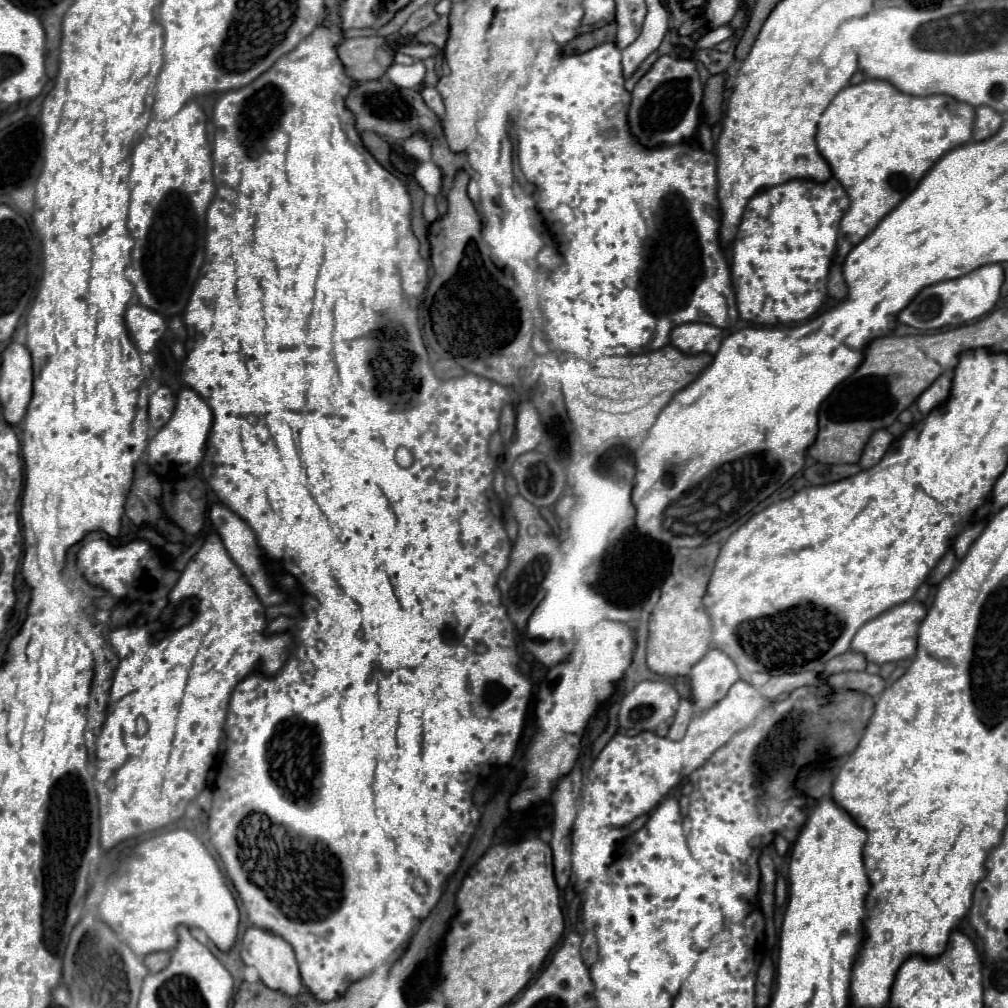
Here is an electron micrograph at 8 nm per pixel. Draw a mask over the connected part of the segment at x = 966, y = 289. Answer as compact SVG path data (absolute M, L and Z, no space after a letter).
M987 264L987 266L981 266L961 278L927 286L899 314L899 322L909 324L913 328L941 328L945 324L965 324L969 320L977 320L995 308L999 294L1001 294L1003 280L1005 280L1003 266L1001 264Z

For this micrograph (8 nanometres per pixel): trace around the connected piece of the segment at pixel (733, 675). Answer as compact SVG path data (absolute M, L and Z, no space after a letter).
M709 650L689 674L695 710L701 712L717 704L721 698L725 698L725 694L737 680L739 672L733 660L721 650Z

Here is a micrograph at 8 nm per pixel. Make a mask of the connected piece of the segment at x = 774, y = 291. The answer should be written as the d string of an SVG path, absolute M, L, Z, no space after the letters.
M791 180L749 200L731 248L731 278L743 320L777 326L809 320L822 309L837 230L847 208L849 198L835 180L827 184Z

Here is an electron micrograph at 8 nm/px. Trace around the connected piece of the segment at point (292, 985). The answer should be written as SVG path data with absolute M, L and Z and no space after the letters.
M249 926L243 934L243 942L241 942L241 958L247 966L255 966L261 982L273 990L281 990L283 994L289 996L297 996L301 990L301 976L299 976L299 966L295 960L295 952L289 946L289 942L285 942L279 934L273 934L265 928L257 928L257 926Z

